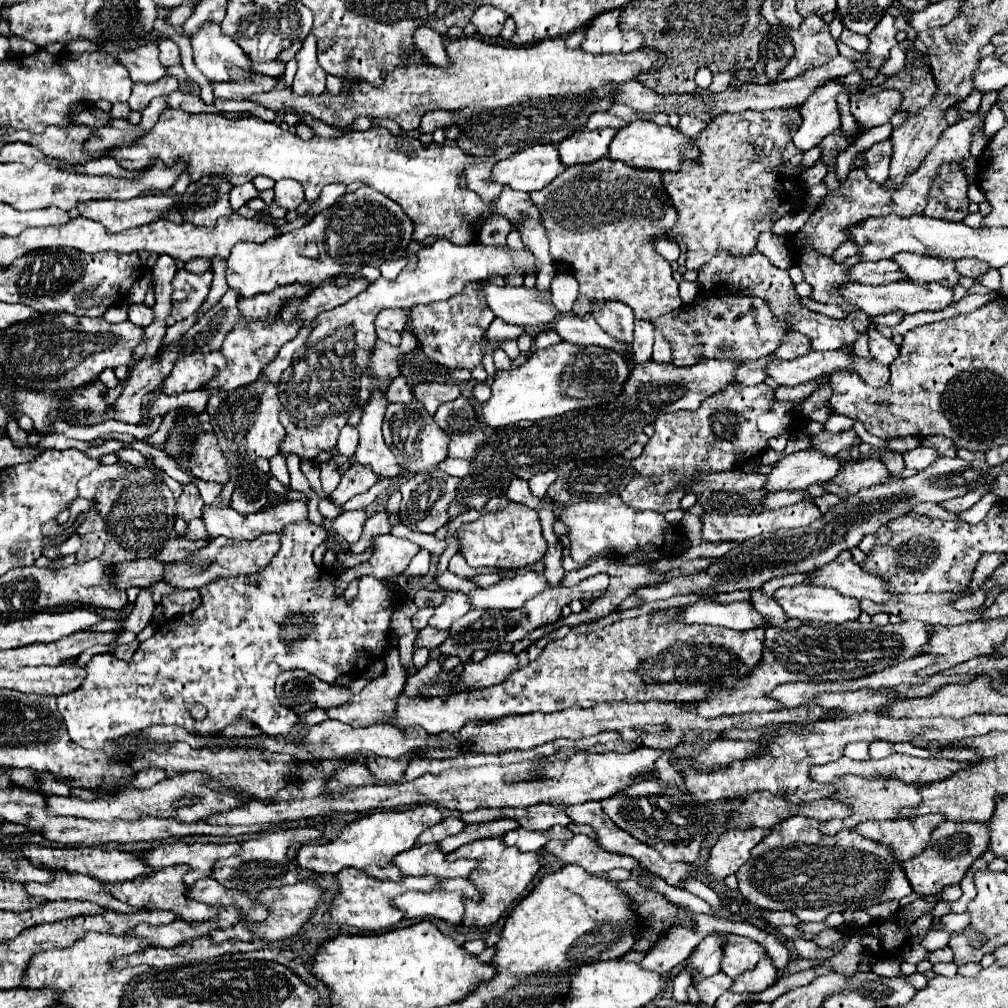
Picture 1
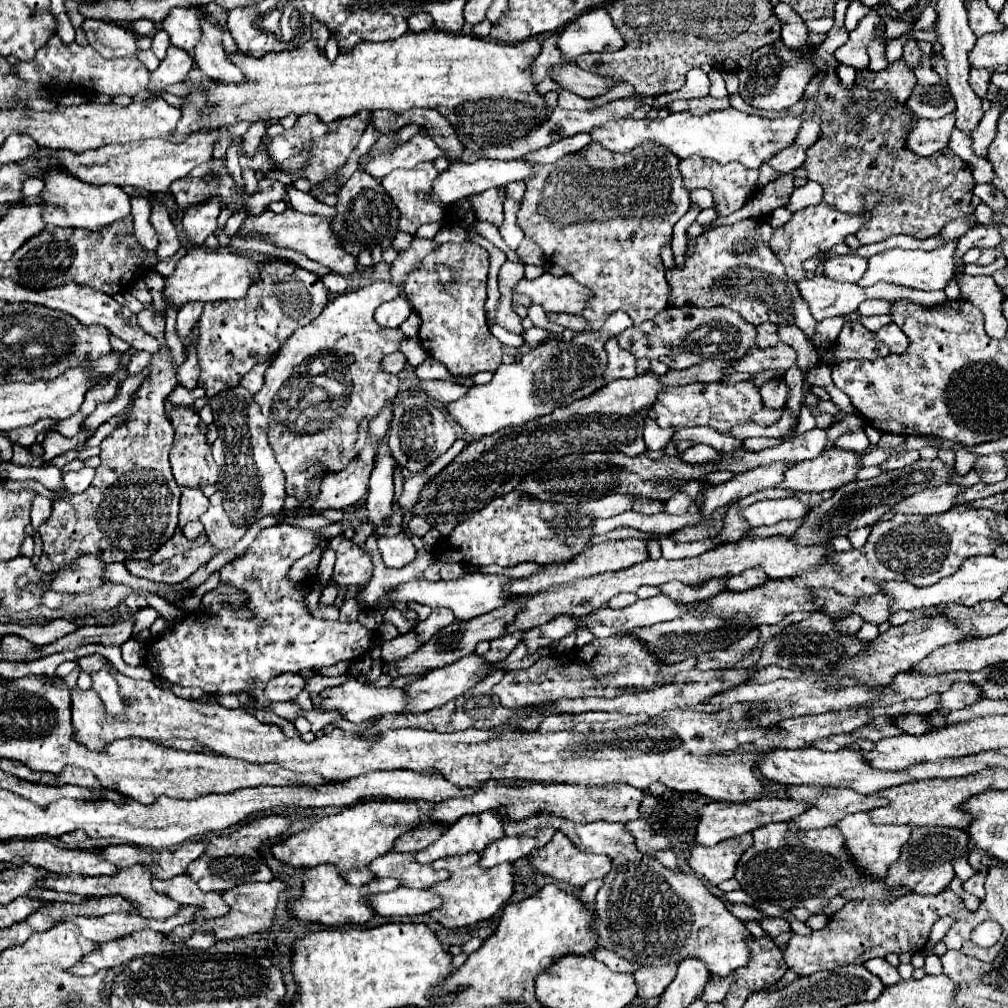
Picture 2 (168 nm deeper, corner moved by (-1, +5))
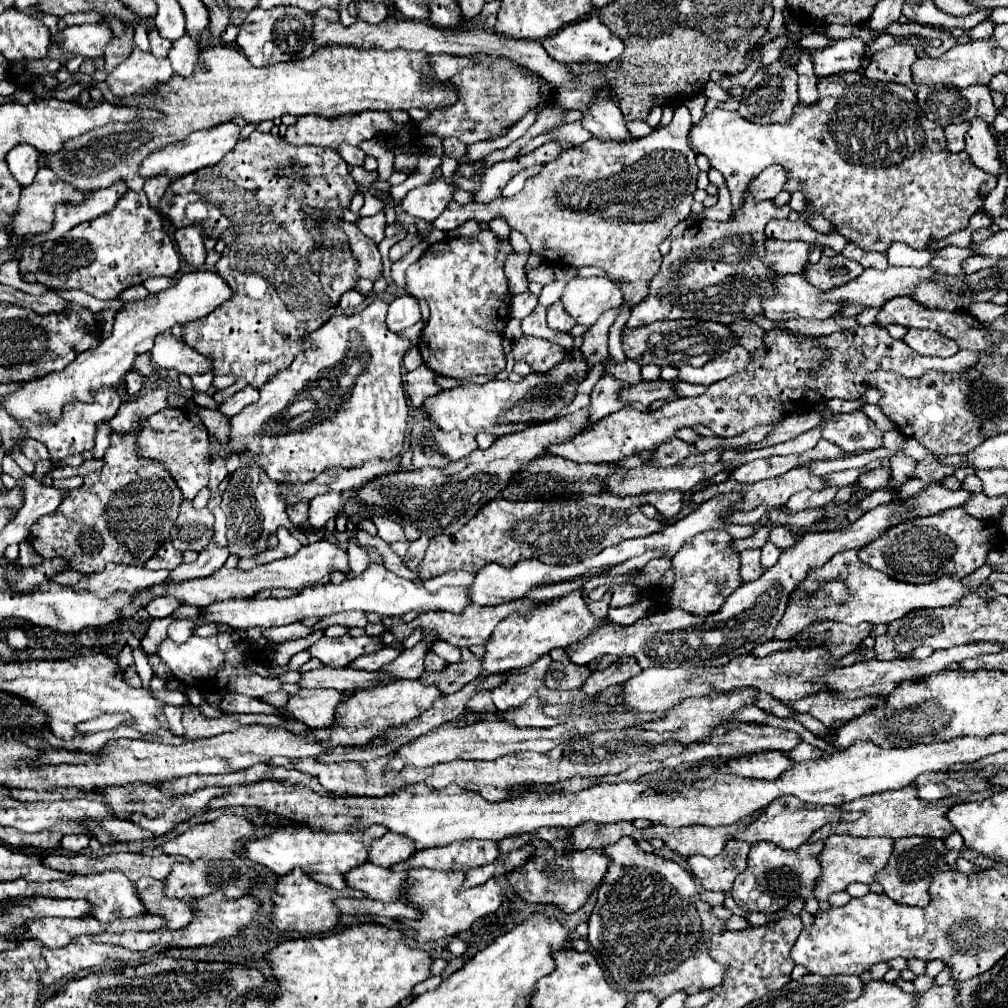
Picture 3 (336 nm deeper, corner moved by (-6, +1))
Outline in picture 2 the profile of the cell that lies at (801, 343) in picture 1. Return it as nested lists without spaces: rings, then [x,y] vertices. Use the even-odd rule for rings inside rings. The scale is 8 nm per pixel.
[[[764,323],[758,327],[758,347],[774,347],[778,341],[778,327],[774,323]]]

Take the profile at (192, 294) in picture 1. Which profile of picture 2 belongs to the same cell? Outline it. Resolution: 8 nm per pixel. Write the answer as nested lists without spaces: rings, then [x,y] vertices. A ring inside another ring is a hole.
[[[186,303],[178,309],[178,323],[176,323],[176,333],[182,339],[184,345],[188,345],[188,335],[194,327],[194,323],[200,319],[202,315],[202,307],[204,303]]]

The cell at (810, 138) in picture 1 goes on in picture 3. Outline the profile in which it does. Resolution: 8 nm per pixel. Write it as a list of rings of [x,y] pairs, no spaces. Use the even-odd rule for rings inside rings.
[[[767,167],[761,175],[757,175],[745,193],[753,193],[755,203],[765,199],[775,199],[775,195],[783,189],[787,181],[787,173],[783,167]]]

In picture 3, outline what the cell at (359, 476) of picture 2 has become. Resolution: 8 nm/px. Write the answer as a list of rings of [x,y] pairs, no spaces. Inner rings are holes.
[[[323,493],[309,503],[309,527],[319,531],[329,519],[335,519],[341,509],[341,493]]]

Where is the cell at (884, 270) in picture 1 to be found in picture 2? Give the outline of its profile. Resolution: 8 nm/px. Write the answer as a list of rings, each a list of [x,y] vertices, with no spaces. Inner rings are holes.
[[[842,255],[826,261],[826,277],[834,281],[858,283],[868,269],[868,259],[858,255]]]

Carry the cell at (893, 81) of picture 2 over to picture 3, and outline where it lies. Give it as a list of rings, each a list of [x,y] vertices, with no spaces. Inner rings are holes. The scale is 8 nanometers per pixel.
[[[897,43],[889,49],[877,51],[867,69],[865,77],[867,79],[877,79],[878,82],[903,83],[913,87],[911,83],[911,63],[917,59],[915,47],[909,43]]]

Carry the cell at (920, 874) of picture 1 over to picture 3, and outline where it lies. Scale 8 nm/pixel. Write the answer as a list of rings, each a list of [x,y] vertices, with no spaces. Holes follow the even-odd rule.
[[[929,837],[895,839],[893,853],[891,853],[887,865],[875,875],[875,881],[883,885],[883,893],[887,897],[891,897],[895,903],[927,907],[929,905],[927,887],[929,887],[929,883],[933,879],[931,875],[947,869],[945,853],[947,853],[947,847],[945,847],[945,843],[941,839],[929,839]]]

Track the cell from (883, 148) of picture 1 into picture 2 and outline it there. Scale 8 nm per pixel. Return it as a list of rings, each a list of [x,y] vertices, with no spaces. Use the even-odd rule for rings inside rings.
[[[952,113],[934,121],[914,119],[906,133],[906,149],[920,157],[930,157],[932,153],[948,145],[954,127],[956,127],[956,119]]]

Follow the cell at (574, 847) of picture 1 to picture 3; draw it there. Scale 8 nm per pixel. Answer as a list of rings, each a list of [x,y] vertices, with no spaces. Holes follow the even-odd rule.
[[[533,841],[531,843],[535,847],[535,851],[531,853],[531,857],[527,859],[527,863],[515,871],[509,873],[509,883],[515,891],[515,895],[519,895],[521,899],[529,901],[529,903],[539,903],[539,905],[555,905],[559,907],[563,913],[575,913],[577,909],[581,909],[589,895],[593,893],[591,887],[597,889],[597,885],[601,883],[603,875],[607,873],[607,867],[611,863],[611,859],[599,851],[601,855],[593,855],[589,853],[589,857],[585,857],[585,851],[555,851],[553,847],[547,847],[547,843],[543,841]]]

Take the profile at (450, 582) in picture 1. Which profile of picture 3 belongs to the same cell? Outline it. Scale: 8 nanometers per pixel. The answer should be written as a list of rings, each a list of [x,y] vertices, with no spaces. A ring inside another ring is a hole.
[[[347,611],[347,613],[339,613],[339,615],[331,615],[331,617],[325,617],[321,619],[317,625],[311,627],[311,633],[317,633],[317,631],[323,631],[325,627],[331,627],[331,625],[343,625],[343,627],[365,627],[367,625],[367,617],[365,613],[357,613],[357,611]]]

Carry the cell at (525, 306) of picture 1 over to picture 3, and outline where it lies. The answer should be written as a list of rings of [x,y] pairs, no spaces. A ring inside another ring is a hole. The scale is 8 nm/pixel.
[[[575,277],[567,283],[561,301],[577,323],[593,325],[603,311],[615,309],[623,303],[623,291],[609,279]]]

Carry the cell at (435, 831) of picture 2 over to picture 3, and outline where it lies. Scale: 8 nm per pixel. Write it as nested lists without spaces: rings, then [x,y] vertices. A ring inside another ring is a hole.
[[[385,833],[383,837],[371,843],[367,851],[367,861],[379,867],[391,867],[395,863],[405,861],[409,855],[413,855],[413,851],[415,851],[415,845],[407,837],[397,833]]]

